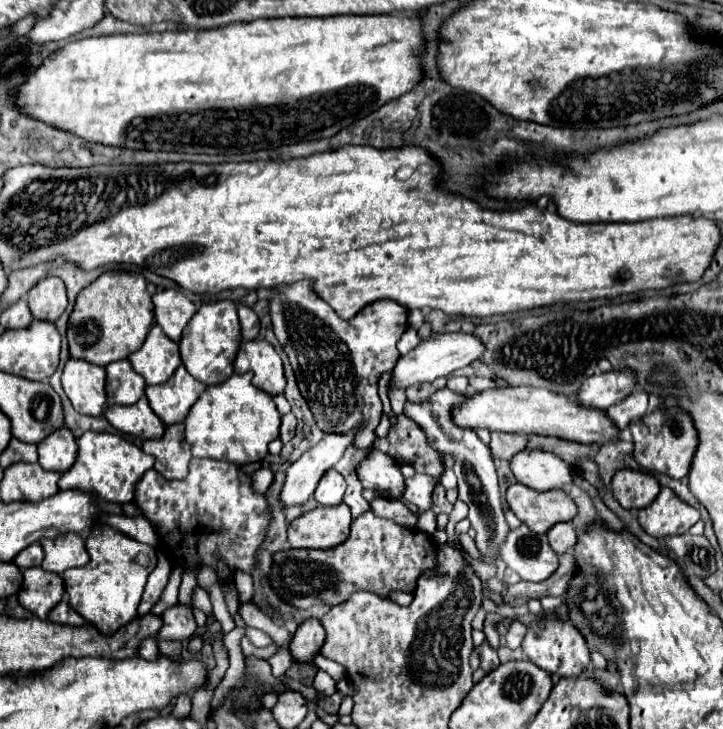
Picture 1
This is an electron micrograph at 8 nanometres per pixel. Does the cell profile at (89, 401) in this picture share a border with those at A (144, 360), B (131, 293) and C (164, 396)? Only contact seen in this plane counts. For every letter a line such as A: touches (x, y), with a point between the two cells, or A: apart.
A: apart
B: touches (88, 361)
C: apart

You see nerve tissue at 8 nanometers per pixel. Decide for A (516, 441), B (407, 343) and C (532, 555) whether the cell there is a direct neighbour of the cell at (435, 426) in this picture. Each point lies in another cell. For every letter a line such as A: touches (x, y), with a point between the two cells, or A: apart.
A: touches (491, 452)
B: apart
C: touches (500, 543)

